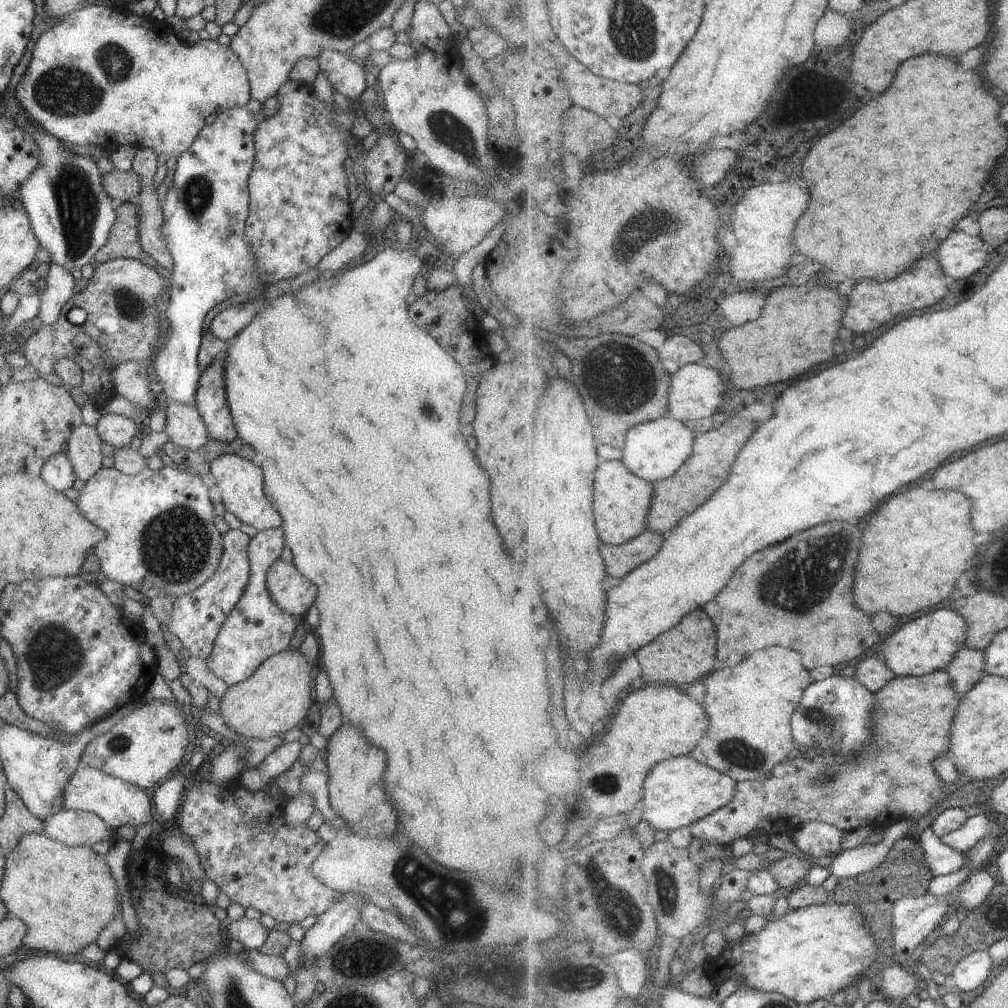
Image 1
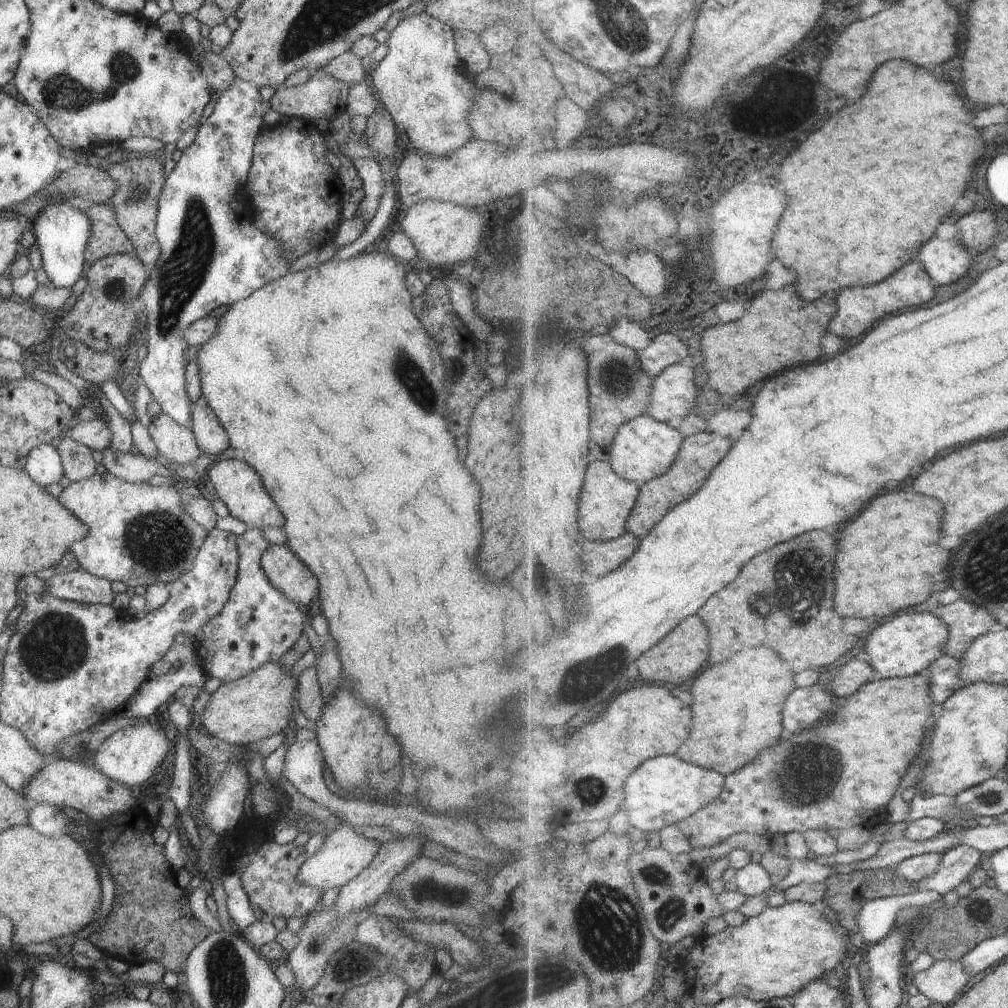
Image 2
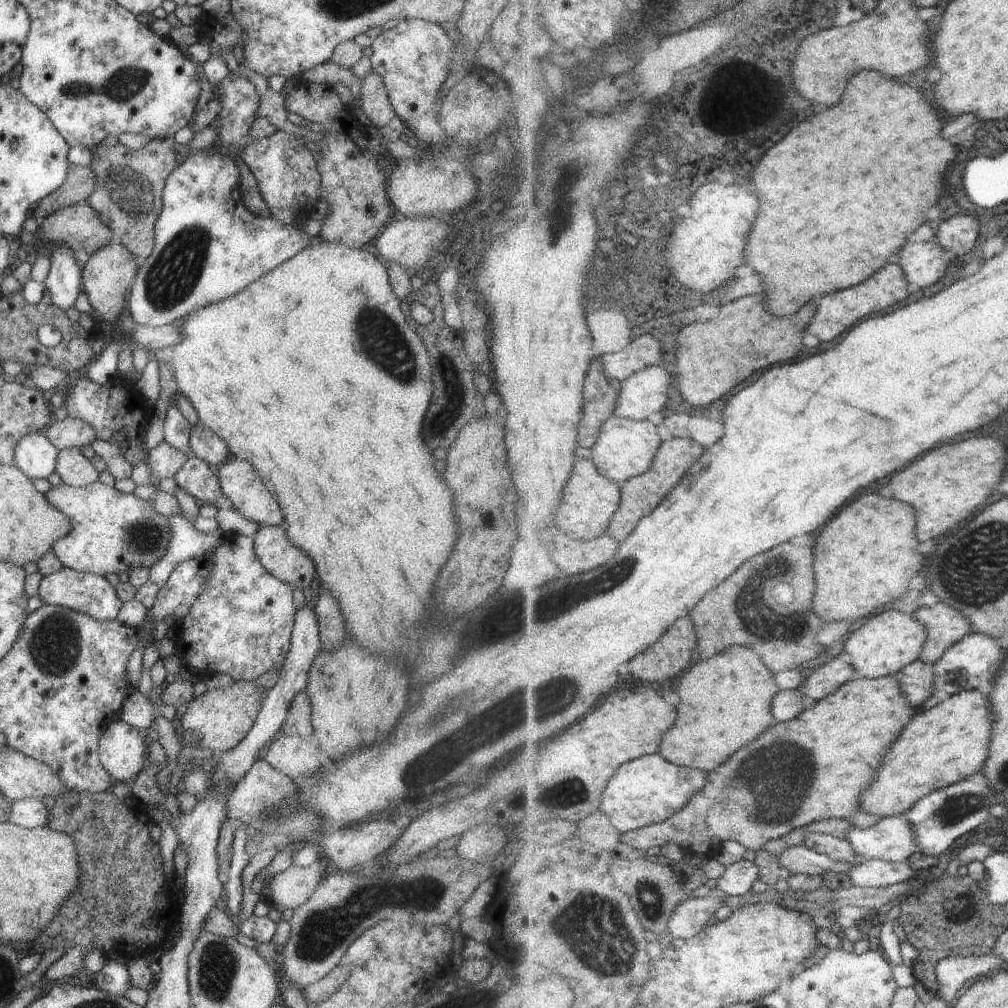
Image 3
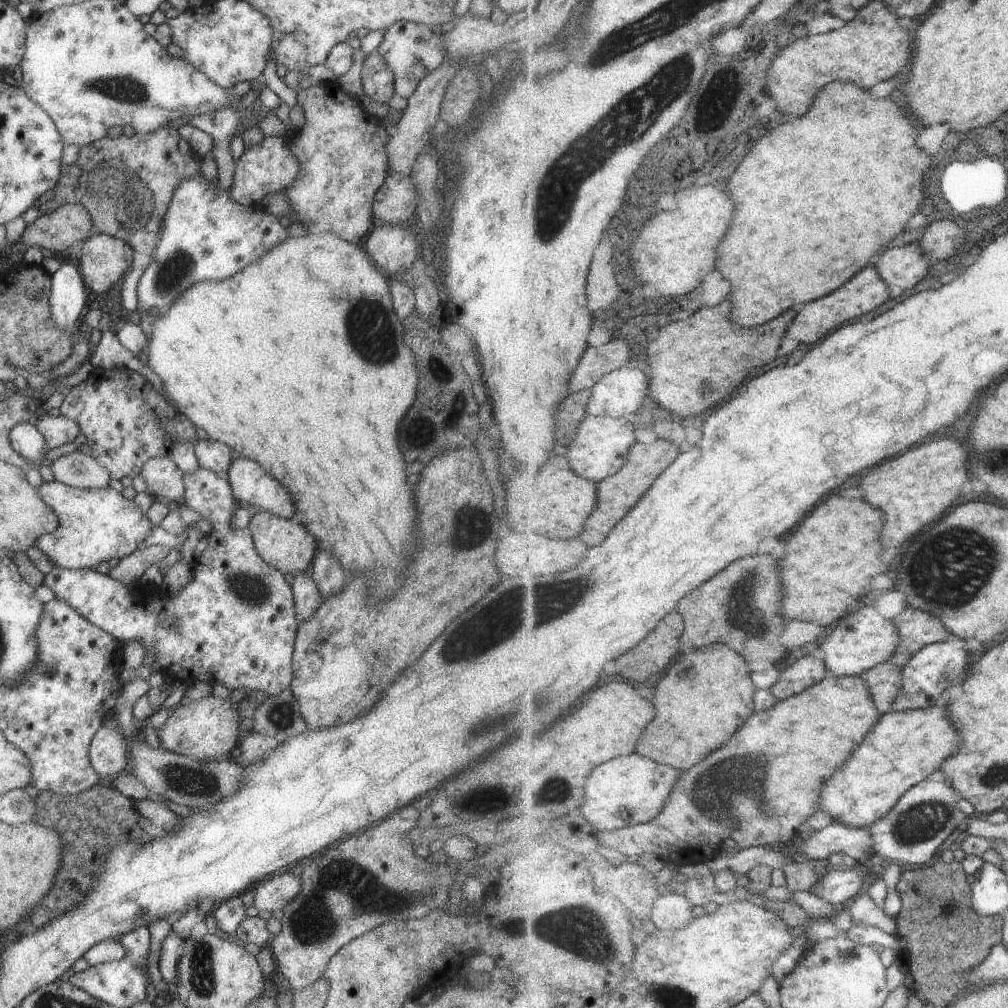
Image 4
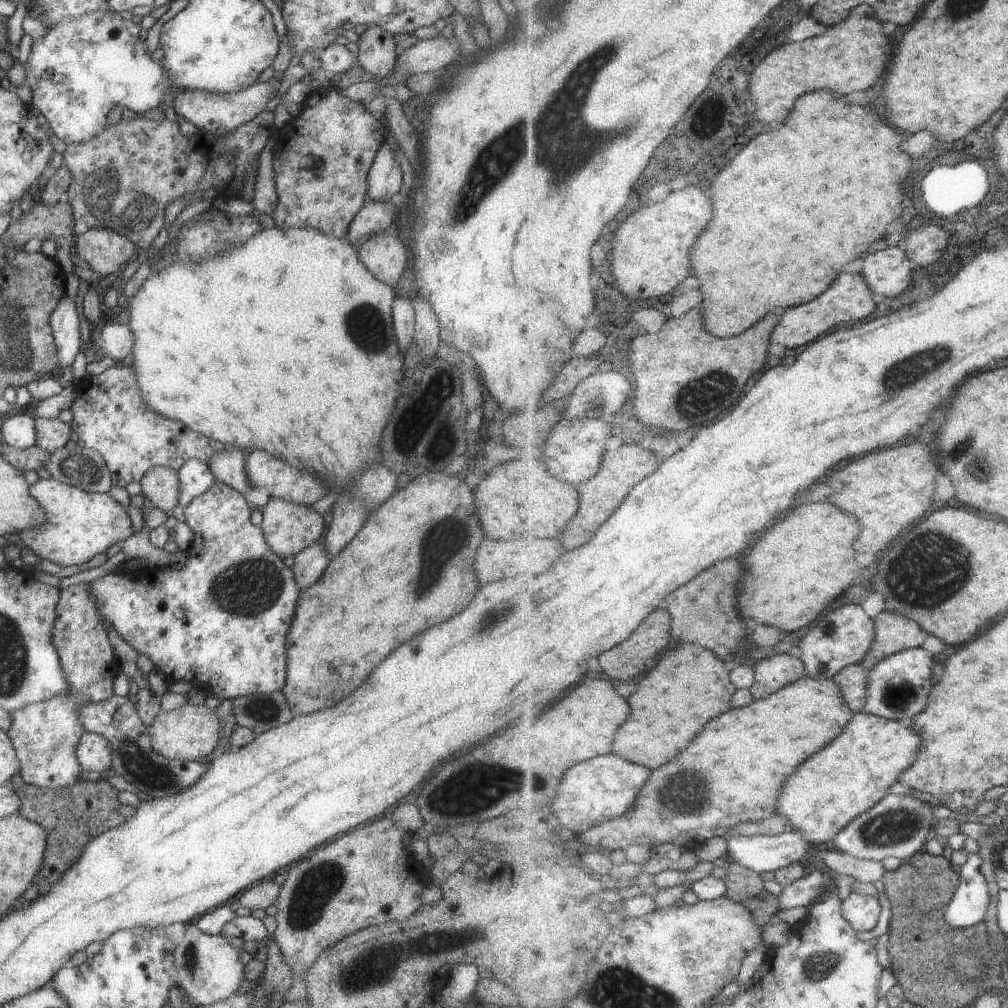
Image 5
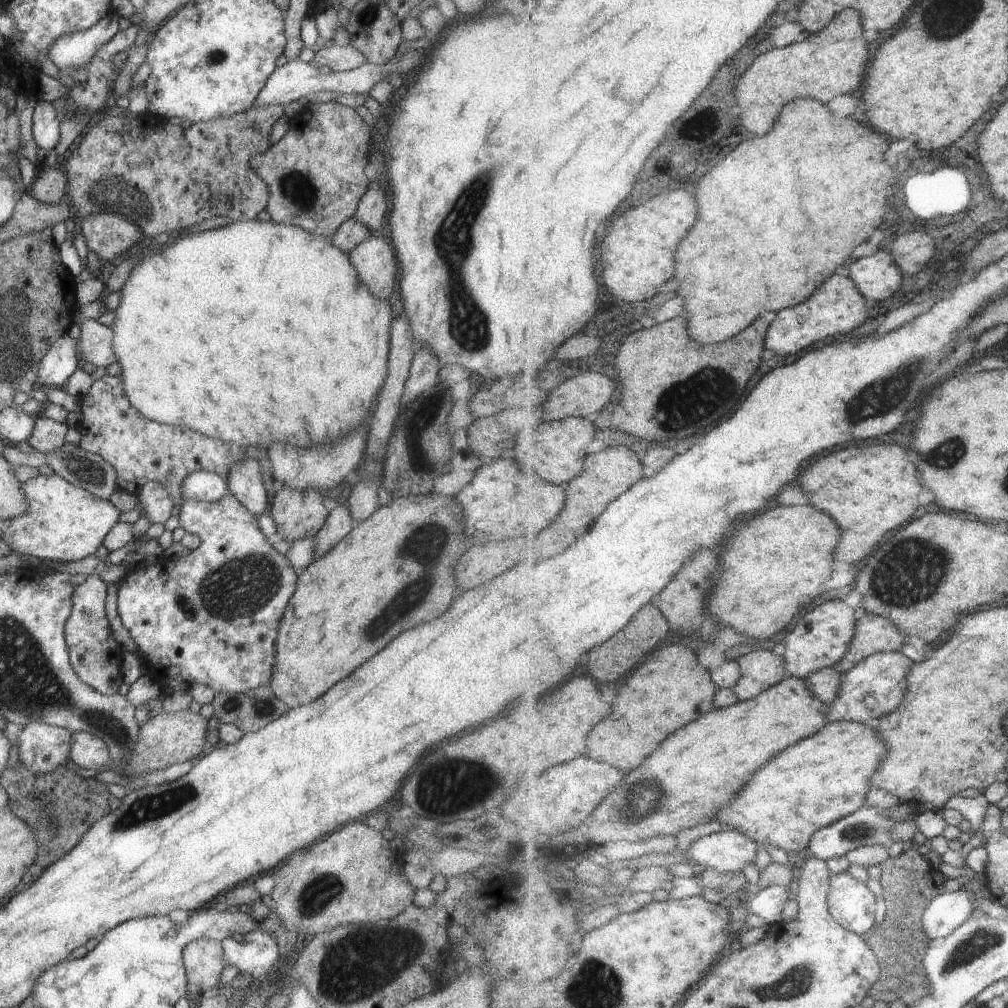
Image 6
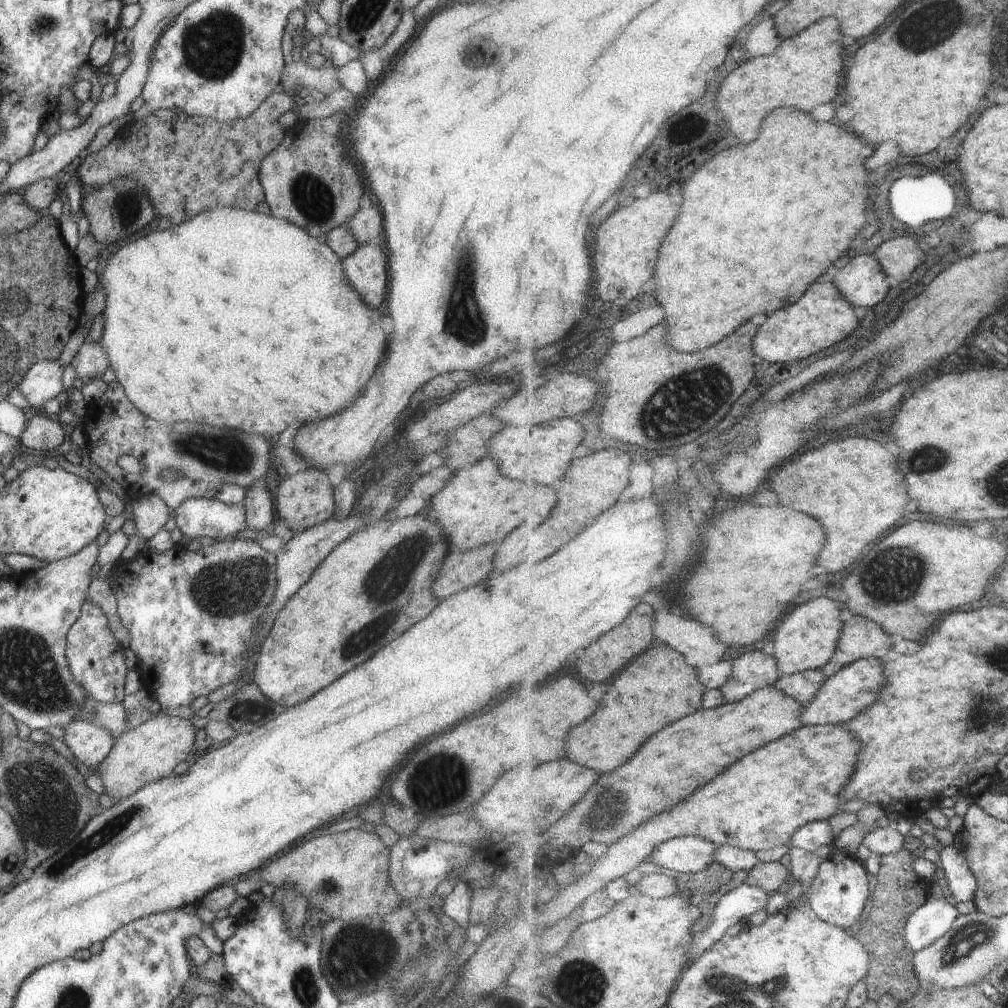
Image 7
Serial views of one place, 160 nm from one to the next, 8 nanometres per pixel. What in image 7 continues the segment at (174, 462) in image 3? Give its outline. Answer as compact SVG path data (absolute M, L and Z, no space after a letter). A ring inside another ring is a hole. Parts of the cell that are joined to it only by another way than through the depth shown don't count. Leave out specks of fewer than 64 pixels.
M145 493L132 501L128 508L132 512L136 534L148 539L163 528L170 509L155 493Z

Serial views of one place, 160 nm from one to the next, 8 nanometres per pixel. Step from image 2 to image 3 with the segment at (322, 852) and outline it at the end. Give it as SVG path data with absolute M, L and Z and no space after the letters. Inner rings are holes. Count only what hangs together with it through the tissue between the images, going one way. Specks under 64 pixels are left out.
M326 859L317 860L301 868L291 864L272 876L268 884L268 896L265 898L277 910L294 910L313 894L317 883L331 867Z

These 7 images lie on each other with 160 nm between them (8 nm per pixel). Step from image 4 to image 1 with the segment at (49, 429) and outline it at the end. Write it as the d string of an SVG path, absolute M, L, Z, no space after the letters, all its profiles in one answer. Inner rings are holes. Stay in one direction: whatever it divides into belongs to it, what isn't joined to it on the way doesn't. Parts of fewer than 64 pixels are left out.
M114 413L101 415L94 428L99 440L113 448L129 445L131 438L136 436L135 430L137 430L131 418Z

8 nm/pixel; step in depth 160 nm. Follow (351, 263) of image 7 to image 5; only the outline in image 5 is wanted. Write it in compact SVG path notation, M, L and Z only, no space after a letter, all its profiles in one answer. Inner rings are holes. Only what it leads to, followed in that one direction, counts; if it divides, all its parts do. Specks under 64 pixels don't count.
M386 232L370 235L356 245L359 260L383 284L393 288L409 265L409 249Z

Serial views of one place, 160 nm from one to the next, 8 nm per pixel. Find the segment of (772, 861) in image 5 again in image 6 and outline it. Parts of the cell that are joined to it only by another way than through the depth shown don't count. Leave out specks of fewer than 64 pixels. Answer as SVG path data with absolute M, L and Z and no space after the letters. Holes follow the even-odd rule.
M738 831L710 835L689 846L692 865L721 873L743 871L758 861L762 844Z

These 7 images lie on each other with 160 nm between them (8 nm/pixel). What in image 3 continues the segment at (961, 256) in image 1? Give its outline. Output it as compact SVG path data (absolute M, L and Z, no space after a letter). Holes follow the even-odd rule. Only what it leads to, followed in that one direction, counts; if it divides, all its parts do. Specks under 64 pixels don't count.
M908 242L898 254L897 263L902 266L906 280L913 286L927 288L939 282L945 272L951 256L937 242Z

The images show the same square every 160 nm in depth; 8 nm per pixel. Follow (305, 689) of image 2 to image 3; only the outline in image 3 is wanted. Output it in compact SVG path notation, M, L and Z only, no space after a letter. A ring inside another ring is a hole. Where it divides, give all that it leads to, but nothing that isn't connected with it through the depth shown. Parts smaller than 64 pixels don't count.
M300 690L293 696L290 707L287 709L285 720L280 728L283 734L303 738L312 734L310 712L310 698L304 690Z

